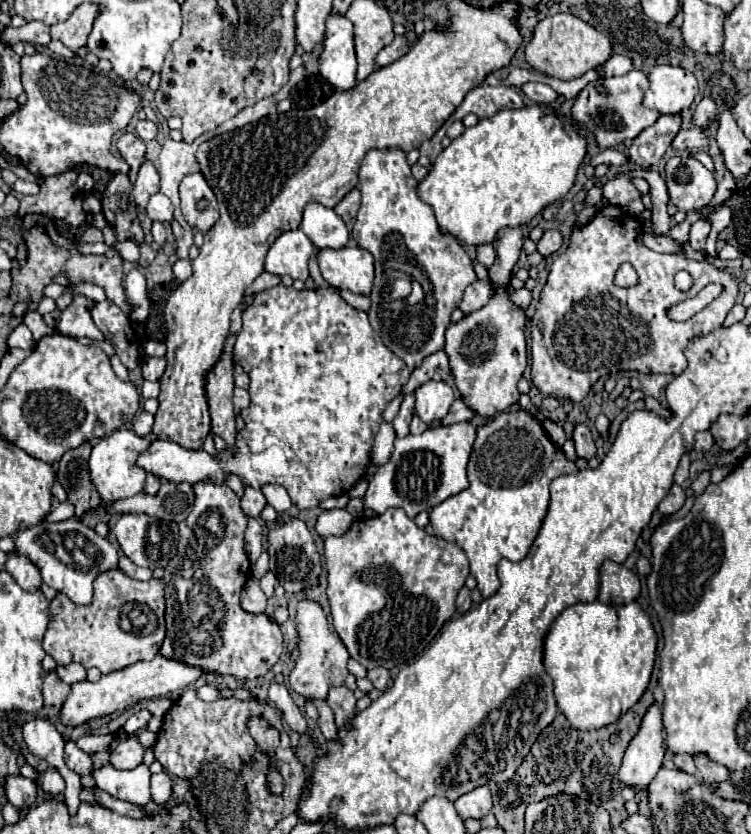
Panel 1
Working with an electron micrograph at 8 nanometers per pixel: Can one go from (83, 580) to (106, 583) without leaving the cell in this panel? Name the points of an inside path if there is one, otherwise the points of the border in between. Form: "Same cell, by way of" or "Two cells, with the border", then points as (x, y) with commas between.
Two cells, with the border (58, 593), (66, 594), (75, 604), (89, 605), (93, 597), (93, 582), (97, 579), (97, 576), (118, 567)

